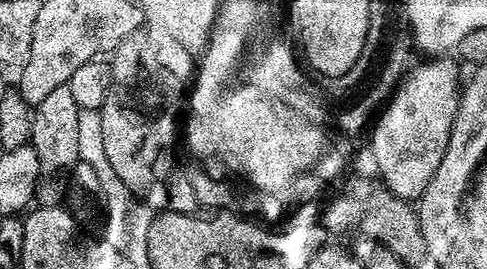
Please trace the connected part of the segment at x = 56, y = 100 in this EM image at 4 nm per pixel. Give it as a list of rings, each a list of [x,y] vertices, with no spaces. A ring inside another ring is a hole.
[[[67,84],[50,90],[42,98],[42,102],[35,105],[31,113],[32,130],[30,143],[38,154],[40,163],[40,180],[36,183],[35,199],[44,206],[56,206],[65,199],[68,191],[68,181],[75,164],[81,163],[82,157],[78,150],[78,102],[74,102]]]

